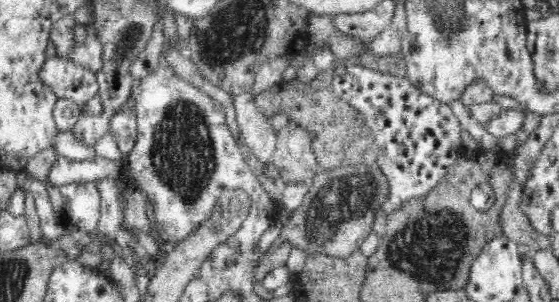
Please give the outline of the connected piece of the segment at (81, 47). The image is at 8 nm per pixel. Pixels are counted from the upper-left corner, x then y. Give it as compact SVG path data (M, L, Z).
M76 22L75 35L77 35L77 42L75 42L73 52L69 54L69 60L92 70L94 73L103 70L103 45L95 28L78 26L78 22Z

